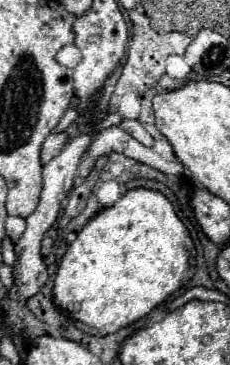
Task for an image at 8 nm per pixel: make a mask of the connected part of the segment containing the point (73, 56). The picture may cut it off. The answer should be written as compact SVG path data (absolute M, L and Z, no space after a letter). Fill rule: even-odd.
M75 44L63 46L57 54L57 60L67 68L75 68L75 64L79 64L79 48L75 48Z

